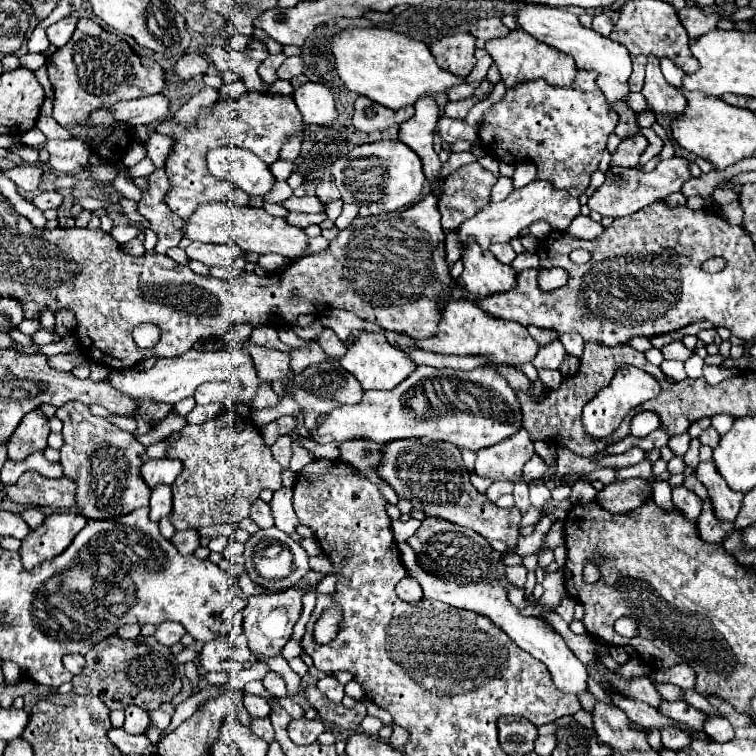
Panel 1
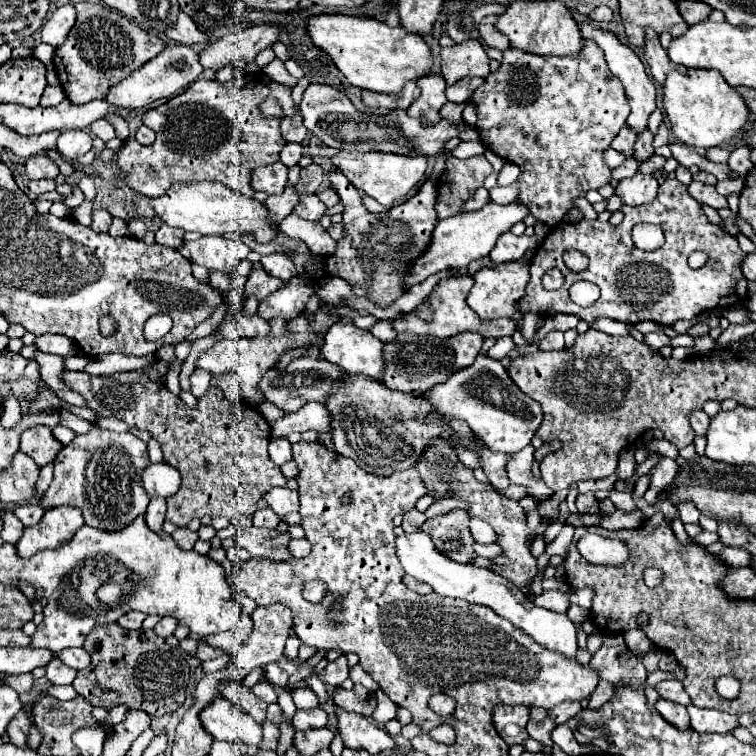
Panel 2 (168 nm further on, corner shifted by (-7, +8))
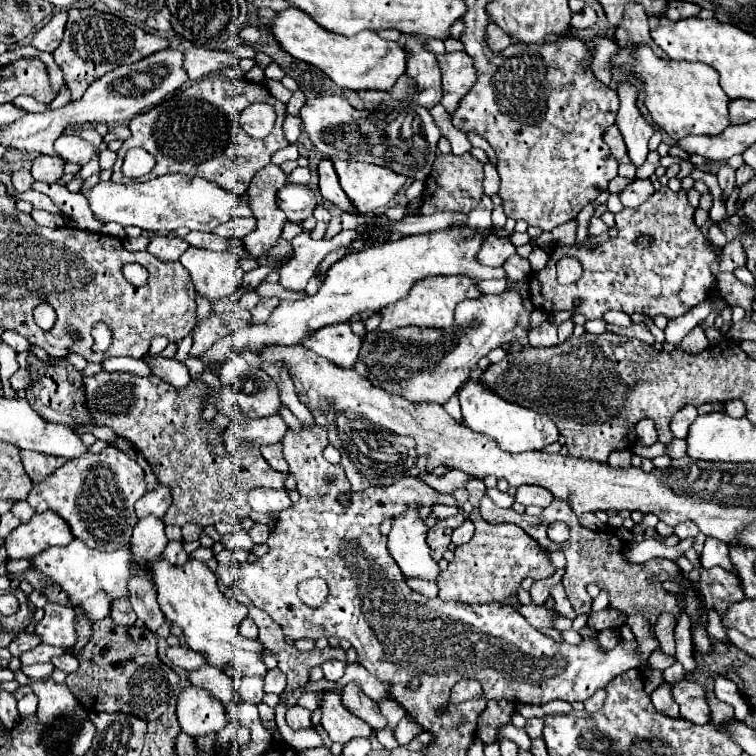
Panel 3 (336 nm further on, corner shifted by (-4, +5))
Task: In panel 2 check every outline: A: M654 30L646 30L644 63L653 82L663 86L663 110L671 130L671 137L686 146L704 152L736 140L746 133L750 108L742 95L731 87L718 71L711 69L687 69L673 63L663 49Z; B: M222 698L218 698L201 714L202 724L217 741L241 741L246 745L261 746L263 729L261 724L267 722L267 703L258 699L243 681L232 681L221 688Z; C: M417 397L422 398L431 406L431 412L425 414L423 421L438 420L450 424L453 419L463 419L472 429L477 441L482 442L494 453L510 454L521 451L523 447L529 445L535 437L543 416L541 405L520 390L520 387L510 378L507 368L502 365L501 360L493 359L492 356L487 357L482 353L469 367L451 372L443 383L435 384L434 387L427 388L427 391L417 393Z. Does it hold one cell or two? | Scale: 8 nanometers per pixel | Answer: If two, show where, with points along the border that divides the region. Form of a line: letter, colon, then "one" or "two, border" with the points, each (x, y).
A: two, border (687, 69), (684, 73), (678, 70), (671, 70), (666, 75), (663, 86)
B: two, border (222, 696), (224, 695), (240, 706), (260, 724)
C: one

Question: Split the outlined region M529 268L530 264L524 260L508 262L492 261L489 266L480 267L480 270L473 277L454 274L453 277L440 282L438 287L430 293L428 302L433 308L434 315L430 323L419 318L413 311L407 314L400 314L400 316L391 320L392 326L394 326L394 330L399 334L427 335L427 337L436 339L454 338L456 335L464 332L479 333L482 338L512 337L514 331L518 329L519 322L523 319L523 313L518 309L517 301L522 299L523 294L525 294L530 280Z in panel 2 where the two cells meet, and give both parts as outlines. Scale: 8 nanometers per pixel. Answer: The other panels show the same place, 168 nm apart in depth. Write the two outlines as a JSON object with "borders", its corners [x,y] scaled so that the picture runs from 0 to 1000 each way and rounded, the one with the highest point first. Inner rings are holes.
{"borders":[[[[693,344],[672,347],[649,347],[647,352],[638,352],[626,364],[627,377],[622,381],[618,401],[638,422],[648,423],[668,418],[679,418],[689,426],[692,414],[684,406],[684,398],[690,396],[701,370],[701,349]]],[[[601,362],[599,366],[594,366],[590,372],[582,373],[579,380],[569,388],[566,399],[573,407],[574,417],[569,427],[554,421],[546,411],[538,415],[529,415],[529,418],[517,423],[521,437],[528,442],[565,443],[565,446],[577,448],[601,447],[603,443],[614,439],[634,440],[638,447],[677,446],[680,438],[685,435],[687,429],[687,425],[679,422],[679,418],[643,423],[632,418],[632,415],[619,405],[618,392],[622,389],[622,381],[626,377],[626,366],[622,366],[620,364]]]]}

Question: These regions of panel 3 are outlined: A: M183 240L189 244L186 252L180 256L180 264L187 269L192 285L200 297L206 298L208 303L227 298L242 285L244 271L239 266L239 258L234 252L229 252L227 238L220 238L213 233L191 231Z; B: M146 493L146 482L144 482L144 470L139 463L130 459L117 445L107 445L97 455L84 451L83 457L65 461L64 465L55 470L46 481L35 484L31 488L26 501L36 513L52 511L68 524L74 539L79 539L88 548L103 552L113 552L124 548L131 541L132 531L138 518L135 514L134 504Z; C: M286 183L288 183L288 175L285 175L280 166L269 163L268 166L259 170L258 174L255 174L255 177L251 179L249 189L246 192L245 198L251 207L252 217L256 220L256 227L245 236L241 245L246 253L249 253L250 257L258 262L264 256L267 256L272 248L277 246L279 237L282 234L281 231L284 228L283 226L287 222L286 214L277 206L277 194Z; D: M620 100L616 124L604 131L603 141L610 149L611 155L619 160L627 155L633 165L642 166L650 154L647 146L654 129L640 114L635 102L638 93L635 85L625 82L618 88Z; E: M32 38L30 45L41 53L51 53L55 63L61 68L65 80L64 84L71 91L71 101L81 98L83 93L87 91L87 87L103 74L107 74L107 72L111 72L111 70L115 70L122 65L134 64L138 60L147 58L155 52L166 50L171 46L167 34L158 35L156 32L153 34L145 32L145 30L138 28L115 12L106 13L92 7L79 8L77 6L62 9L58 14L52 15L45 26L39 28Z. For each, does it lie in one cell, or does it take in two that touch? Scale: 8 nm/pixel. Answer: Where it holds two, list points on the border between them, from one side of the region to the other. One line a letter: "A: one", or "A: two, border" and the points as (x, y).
A: two, border (190, 247), (208, 249), (226, 250)
B: one
C: one
D: two, border (616, 124), (623, 138), (626, 154)
E: two, border (66, 9), (67, 19), (62, 38), (52, 54)

